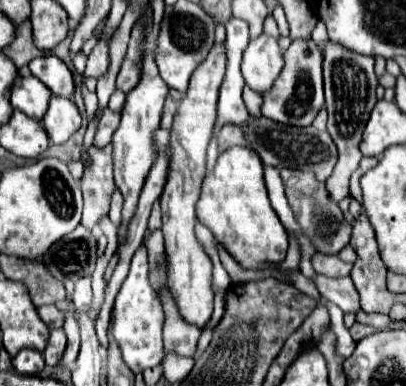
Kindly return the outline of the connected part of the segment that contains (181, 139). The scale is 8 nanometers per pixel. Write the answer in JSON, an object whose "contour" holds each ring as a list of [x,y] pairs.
{"contour":[[[214,44],[210,50],[208,58],[196,68],[190,80],[190,88],[184,96],[184,100],[178,104],[178,112],[174,116],[174,126],[170,128],[170,172],[168,172],[168,182],[164,186],[162,194],[162,232],[164,232],[164,242],[166,242],[166,260],[168,260],[168,288],[170,294],[176,302],[178,314],[186,324],[194,324],[198,328],[204,328],[210,318],[212,318],[212,308],[214,308],[214,290],[212,290],[212,260],[204,252],[202,244],[194,236],[194,224],[196,224],[196,202],[200,198],[200,184],[204,178],[206,170],[206,148],[212,136],[214,120],[216,120],[216,102],[218,102],[218,90],[224,80],[226,72],[226,48],[222,44]]]}

